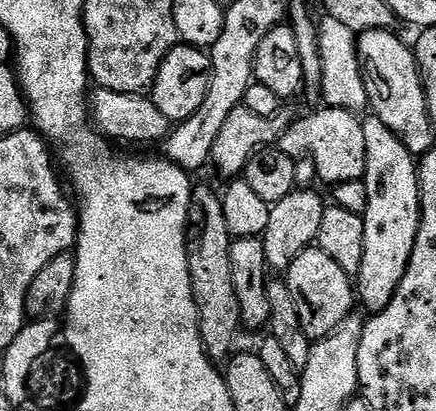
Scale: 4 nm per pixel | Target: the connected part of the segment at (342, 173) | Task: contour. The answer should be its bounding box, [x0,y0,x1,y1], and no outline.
[276,108,367,186]

